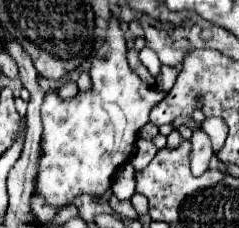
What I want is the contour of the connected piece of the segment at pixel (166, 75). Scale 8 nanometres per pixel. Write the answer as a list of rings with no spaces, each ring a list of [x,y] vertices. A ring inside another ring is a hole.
[[[162,66],[162,72],[160,72],[160,76],[156,78],[156,84],[168,92],[168,90],[174,86],[174,80],[176,80],[176,76],[178,76],[178,70],[176,70],[176,68]]]

